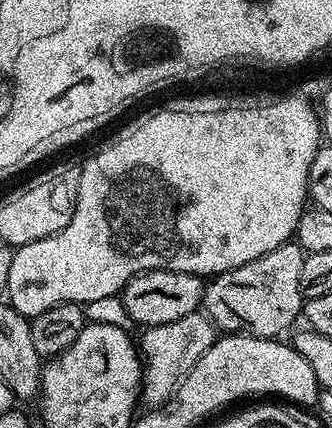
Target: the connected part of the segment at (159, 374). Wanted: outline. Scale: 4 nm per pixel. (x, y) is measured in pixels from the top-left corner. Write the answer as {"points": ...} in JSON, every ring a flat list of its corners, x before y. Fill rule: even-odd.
{"points":[[197,310,186,314,186,318,178,318,178,322,143,329,142,335,144,337,138,340,140,355,146,361,146,387,142,392,142,404,145,409,155,410,176,395,190,370,194,370,198,358,202,358,202,354,206,354,206,350,210,350,212,343,218,339,218,329,207,314]]}

